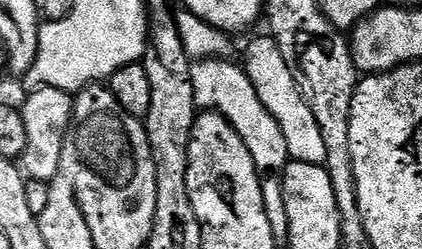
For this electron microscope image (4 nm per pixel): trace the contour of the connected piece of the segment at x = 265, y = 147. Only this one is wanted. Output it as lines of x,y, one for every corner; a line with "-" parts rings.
229,57
198,59
192,64
191,70
194,104
206,112
221,115
232,125
235,133
239,133
243,145
247,145
258,172
265,173
273,170
276,172
282,165
290,162
291,156
287,149
285,135
282,134
277,119
257,96
253,84
249,81
249,75
240,62
232,63

